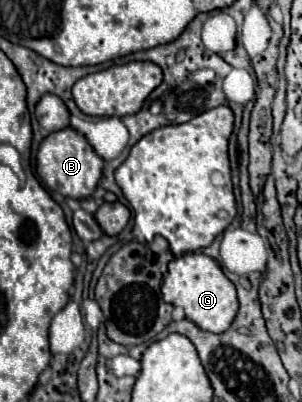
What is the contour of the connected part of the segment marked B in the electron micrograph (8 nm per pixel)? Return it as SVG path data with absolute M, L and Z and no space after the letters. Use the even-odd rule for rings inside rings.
M71 126L61 128L57 132L51 132L47 138L43 138L39 150L37 150L37 174L43 180L43 184L49 190L61 192L69 198L89 198L101 178L103 160L93 152L91 144Z

